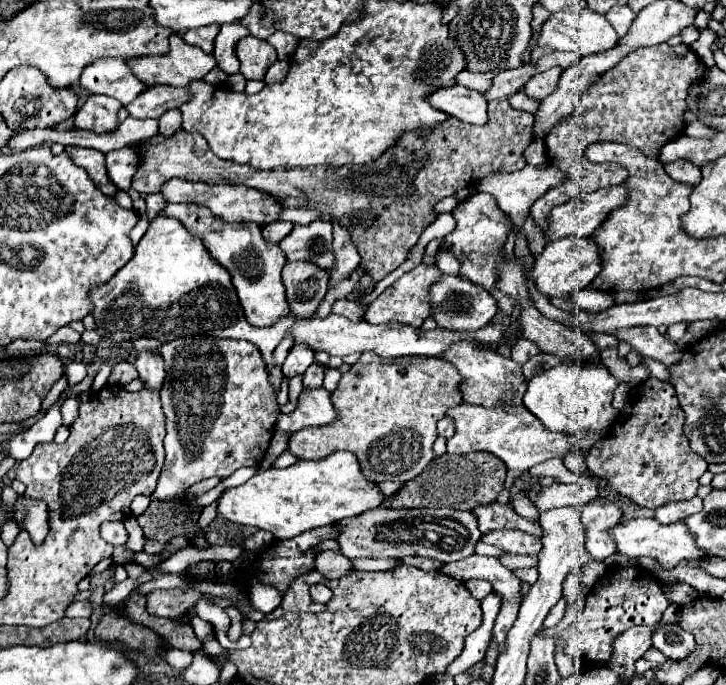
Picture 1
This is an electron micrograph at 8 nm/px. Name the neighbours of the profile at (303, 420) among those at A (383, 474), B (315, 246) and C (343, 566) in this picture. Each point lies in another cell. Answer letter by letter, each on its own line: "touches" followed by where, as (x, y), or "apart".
A: touches (321, 424)
B: apart
C: apart

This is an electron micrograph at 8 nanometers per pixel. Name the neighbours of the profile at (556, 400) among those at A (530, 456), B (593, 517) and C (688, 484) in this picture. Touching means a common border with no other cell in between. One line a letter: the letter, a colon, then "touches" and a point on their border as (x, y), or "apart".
A: touches (544, 425)
B: apart
C: touches (614, 421)

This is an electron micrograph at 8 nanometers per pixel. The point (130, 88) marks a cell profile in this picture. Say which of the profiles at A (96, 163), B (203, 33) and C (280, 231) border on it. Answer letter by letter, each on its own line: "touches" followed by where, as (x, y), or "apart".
A: apart
B: apart
C: apart

